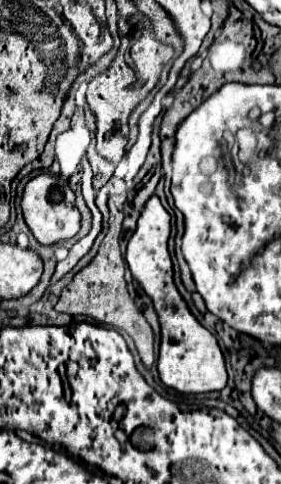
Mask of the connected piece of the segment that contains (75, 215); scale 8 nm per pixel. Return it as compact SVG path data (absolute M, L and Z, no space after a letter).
M39 174L33 180L29 180L23 190L21 210L33 238L43 246L59 244L63 240L73 238L79 232L79 210L75 208L75 194L69 188L69 182L59 180L59 176Z

